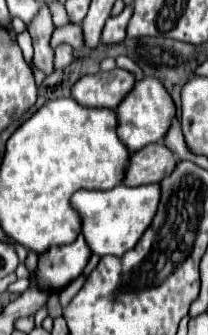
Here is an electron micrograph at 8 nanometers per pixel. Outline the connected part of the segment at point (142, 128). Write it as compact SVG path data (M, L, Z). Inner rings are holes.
M142 78L140 82L134 84L132 92L128 92L128 96L124 96L124 100L116 106L116 116L118 116L118 138L124 142L124 146L130 152L136 152L148 144L160 142L162 136L166 134L172 116L176 114L174 110L174 102L168 96L168 92L164 90L164 86L160 84L160 80L150 80L150 78Z

